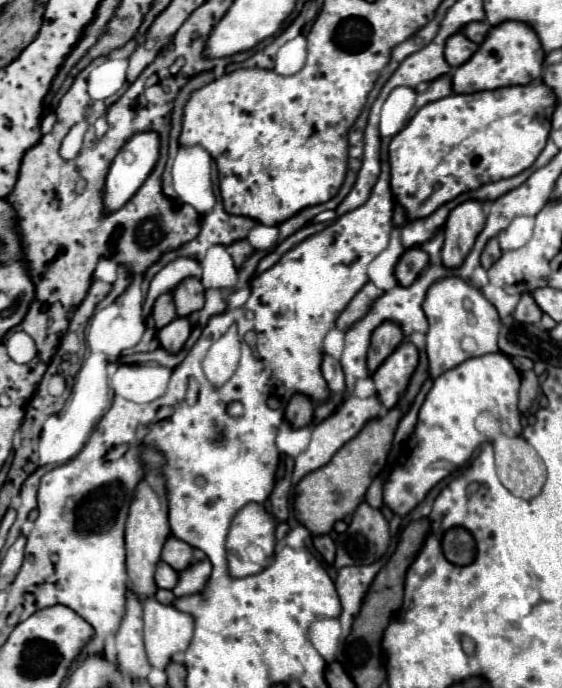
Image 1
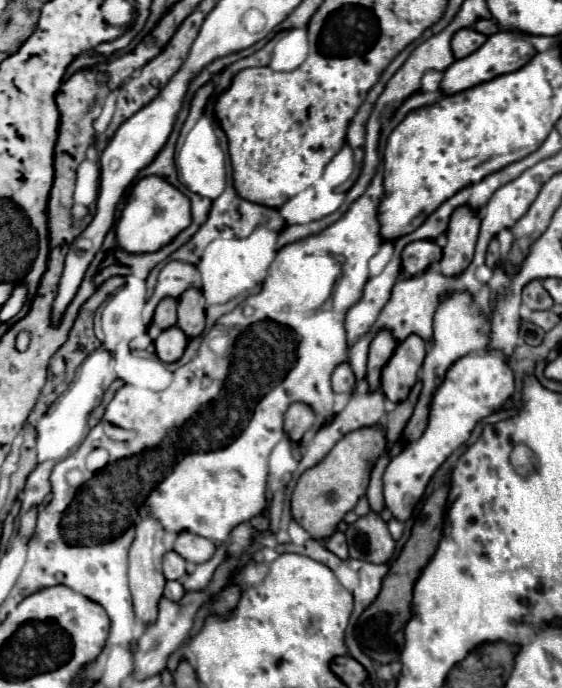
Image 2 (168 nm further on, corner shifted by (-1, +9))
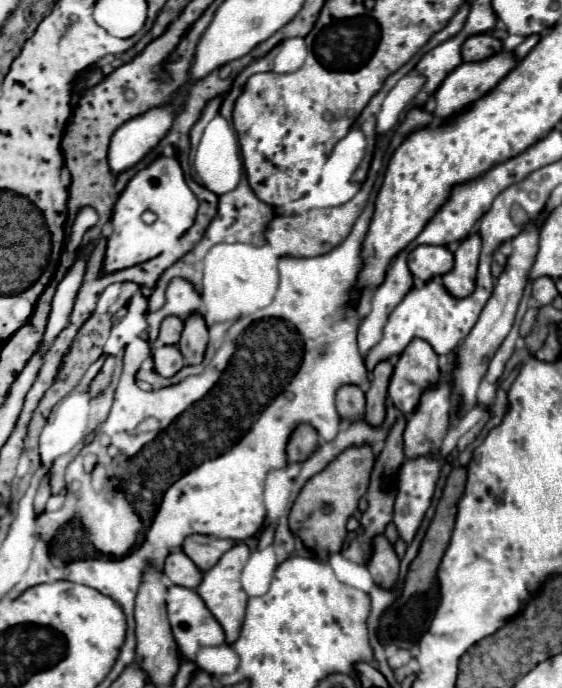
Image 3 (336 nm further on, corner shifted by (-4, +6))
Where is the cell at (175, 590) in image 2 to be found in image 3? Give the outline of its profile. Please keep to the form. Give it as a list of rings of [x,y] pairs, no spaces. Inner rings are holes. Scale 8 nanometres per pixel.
[[[170,586],[168,596],[166,596],[166,604],[168,604],[170,626],[172,626],[174,638],[178,642],[180,652],[184,654],[184,658],[194,660],[194,656],[200,648],[224,644],[222,628],[218,628],[218,622],[214,620],[214,616],[210,616],[210,612],[206,612],[206,604],[202,604],[202,598],[194,590],[184,588],[184,586]]]

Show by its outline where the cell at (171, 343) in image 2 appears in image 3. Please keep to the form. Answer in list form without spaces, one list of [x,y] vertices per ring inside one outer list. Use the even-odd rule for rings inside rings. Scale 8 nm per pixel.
[[[160,346],[152,352],[152,358],[156,372],[164,378],[174,376],[184,366],[184,356],[176,346]]]

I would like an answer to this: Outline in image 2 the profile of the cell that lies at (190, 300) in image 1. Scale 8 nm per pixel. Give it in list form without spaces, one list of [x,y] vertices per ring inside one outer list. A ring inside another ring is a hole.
[[[187,289],[179,297],[177,327],[191,339],[199,337],[205,329],[205,301],[199,289]]]

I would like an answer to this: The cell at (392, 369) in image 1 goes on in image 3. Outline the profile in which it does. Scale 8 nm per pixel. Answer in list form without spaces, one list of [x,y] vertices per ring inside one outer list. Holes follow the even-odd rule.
[[[414,338],[400,354],[390,378],[388,396],[394,406],[404,414],[412,414],[418,404],[418,396],[438,380],[438,372],[438,356],[432,346],[426,340]]]

